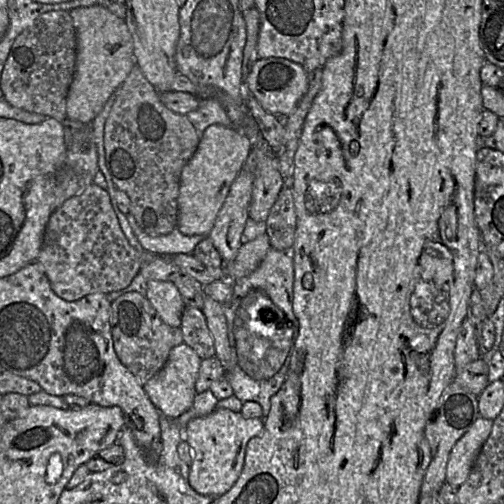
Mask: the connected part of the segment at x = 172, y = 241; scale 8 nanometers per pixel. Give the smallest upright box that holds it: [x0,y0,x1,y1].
[126,213,207,256]

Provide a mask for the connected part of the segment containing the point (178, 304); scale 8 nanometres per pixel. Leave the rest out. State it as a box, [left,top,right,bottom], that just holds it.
[145,281,187,327]

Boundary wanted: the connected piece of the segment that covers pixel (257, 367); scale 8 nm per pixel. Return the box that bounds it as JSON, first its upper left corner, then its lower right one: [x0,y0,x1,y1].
[219,247,298,417]

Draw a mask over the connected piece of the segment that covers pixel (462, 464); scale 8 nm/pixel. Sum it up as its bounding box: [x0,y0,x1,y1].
[446,418,493,488]

